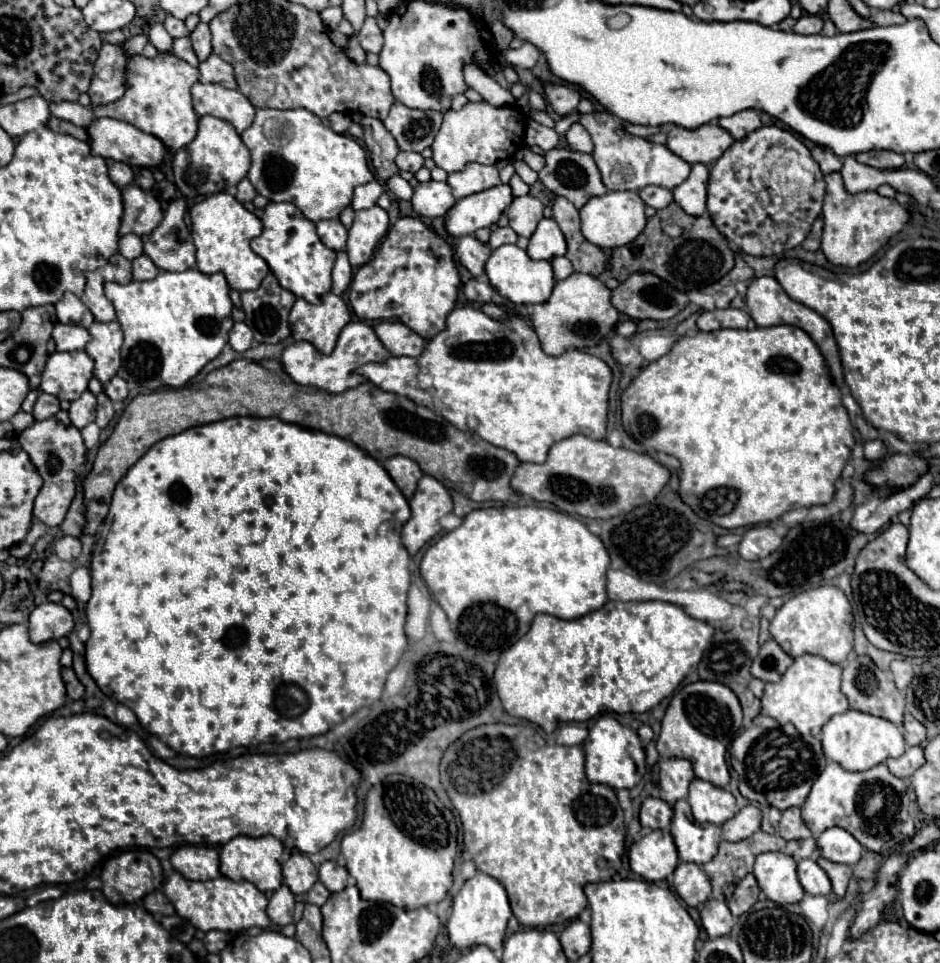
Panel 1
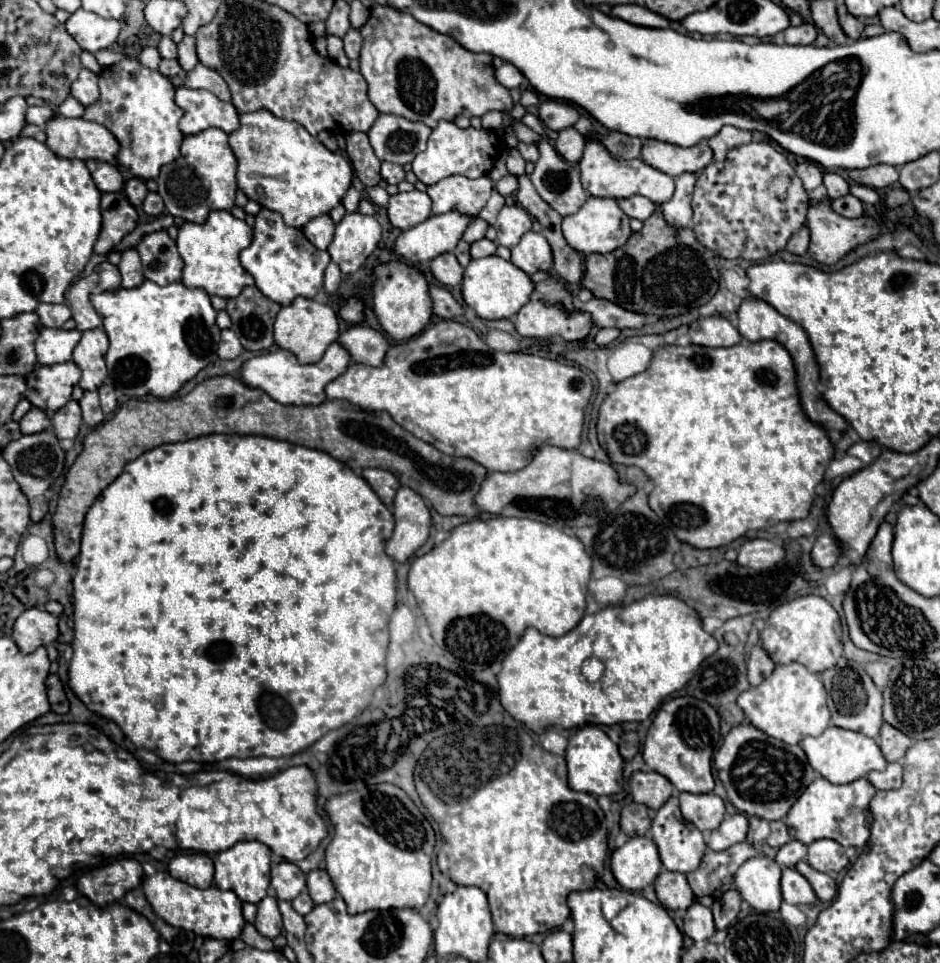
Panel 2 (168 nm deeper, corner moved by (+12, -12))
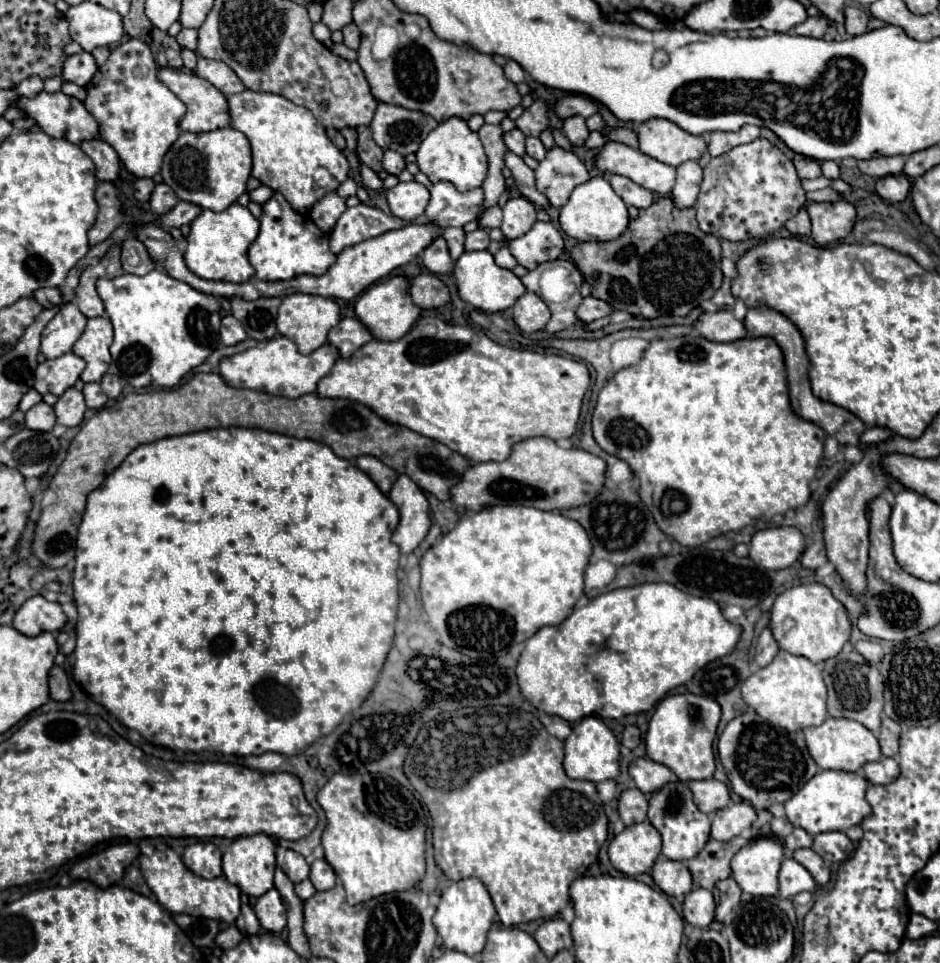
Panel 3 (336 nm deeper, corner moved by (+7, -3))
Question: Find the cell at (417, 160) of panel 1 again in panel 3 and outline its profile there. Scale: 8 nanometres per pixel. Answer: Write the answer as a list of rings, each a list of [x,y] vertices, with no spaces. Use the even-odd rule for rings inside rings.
[[[386,150],[384,152],[384,158],[382,158],[382,166],[388,174],[394,174],[398,176],[404,168],[406,168],[406,162],[404,162],[404,156],[398,154],[398,152],[392,152],[392,150]]]

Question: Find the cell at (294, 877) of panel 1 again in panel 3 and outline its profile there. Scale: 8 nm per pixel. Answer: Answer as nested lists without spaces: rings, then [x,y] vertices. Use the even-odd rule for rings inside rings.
[[[292,850],[280,852],[278,858],[276,858],[276,864],[278,864],[278,868],[282,868],[282,872],[284,872],[294,884],[306,880],[308,874],[310,874],[310,866],[308,866],[308,862],[304,860],[304,856],[300,856],[298,852],[292,852]]]

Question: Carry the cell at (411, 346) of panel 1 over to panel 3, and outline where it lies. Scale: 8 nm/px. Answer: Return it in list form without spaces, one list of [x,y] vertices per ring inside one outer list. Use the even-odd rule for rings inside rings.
[[[342,318],[328,334],[328,342],[338,348],[342,358],[352,356],[358,348],[372,340],[372,332],[358,318]]]

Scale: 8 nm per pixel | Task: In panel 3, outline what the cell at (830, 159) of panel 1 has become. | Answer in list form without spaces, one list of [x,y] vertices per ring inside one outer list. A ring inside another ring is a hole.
[[[796,158],[794,160],[794,166],[798,170],[798,176],[804,180],[804,178],[818,178],[822,176],[822,170],[820,170],[820,162],[818,160],[812,160],[812,158]]]

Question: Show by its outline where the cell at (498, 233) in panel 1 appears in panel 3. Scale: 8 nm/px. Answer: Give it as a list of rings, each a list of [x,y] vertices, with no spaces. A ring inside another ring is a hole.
[[[478,228],[470,234],[466,234],[466,250],[486,250],[490,244],[490,236],[486,228]]]

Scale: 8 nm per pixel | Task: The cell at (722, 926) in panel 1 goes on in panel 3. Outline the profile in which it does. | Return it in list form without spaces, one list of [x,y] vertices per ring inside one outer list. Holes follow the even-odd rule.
[[[696,888],[686,896],[682,914],[684,914],[684,920],[690,922],[692,926],[706,928],[714,922],[714,908],[716,904],[714,904],[712,892],[704,888]]]

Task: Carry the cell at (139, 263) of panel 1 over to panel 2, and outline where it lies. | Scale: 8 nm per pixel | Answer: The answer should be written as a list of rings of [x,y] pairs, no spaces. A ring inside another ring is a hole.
[[[125,249],[123,255],[121,255],[121,261],[119,261],[119,271],[123,275],[123,287],[125,289],[133,289],[137,285],[143,283],[143,265],[141,265],[141,259],[139,259],[139,253],[137,249]]]

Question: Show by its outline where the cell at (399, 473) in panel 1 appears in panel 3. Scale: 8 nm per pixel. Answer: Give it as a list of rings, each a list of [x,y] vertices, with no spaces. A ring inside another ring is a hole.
[[[360,456],[358,462],[356,462],[356,466],[358,466],[360,470],[368,472],[368,476],[376,482],[376,486],[378,486],[384,494],[388,494],[388,492],[392,490],[392,484],[394,484],[396,478],[398,478],[398,474],[396,474],[390,466],[386,466],[384,462],[376,460],[374,456]]]

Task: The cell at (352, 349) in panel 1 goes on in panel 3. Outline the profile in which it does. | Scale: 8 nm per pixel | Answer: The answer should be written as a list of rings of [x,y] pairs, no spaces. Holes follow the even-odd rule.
[[[276,336],[272,340],[260,342],[254,348],[248,348],[240,354],[228,356],[220,362],[220,374],[228,384],[236,388],[252,388],[252,390],[264,390],[268,394],[286,396],[286,398],[300,398],[304,394],[314,394],[318,388],[318,380],[326,376],[336,360],[340,358],[338,348],[332,344],[324,344],[316,352],[302,356],[296,348],[296,344],[284,336]]]

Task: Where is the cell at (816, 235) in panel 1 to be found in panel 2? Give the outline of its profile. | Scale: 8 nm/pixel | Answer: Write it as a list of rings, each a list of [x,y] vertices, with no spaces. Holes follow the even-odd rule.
[[[803,225],[799,233],[793,233],[791,239],[787,241],[787,251],[795,255],[805,255],[807,249],[809,249],[809,229]]]

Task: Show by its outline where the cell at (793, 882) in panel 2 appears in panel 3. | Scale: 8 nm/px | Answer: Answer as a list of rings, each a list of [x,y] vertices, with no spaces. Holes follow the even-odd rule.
[[[786,858],[782,862],[778,882],[780,882],[782,898],[792,898],[800,892],[814,892],[816,888],[816,882],[810,876],[810,872],[802,864],[798,864],[794,858]]]

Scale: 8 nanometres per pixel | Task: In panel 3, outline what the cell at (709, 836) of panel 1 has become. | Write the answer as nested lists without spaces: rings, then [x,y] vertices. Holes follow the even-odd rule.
[[[678,778],[664,784],[664,788],[660,788],[660,792],[650,794],[648,820],[662,836],[662,854],[668,860],[694,858],[706,846],[706,842],[710,838],[710,818],[696,808],[690,788],[684,782],[680,782]]]

